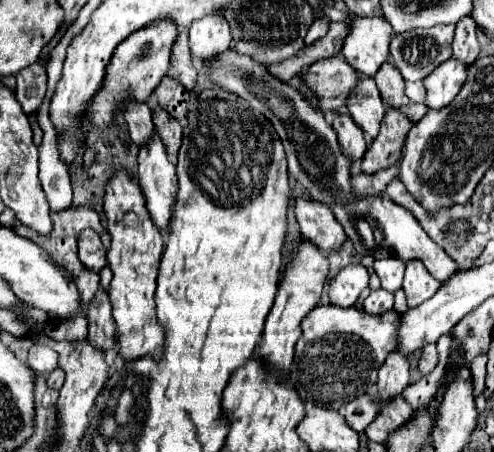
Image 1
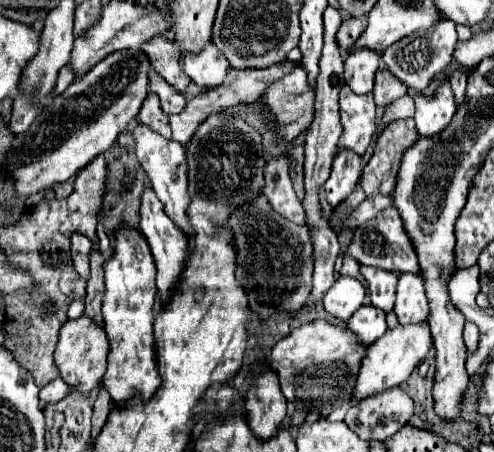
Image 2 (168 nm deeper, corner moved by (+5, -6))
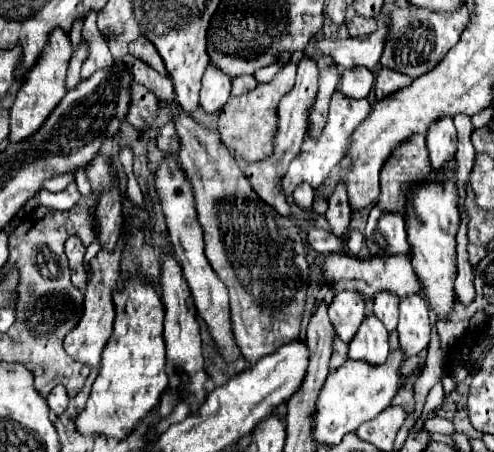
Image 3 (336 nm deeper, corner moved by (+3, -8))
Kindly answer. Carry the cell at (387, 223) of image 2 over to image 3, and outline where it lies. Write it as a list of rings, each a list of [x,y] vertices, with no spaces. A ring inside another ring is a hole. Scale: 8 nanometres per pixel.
[[[377,206],[371,208],[363,236],[373,256],[393,256],[409,252],[407,230],[403,226],[403,220],[403,214],[383,212]]]

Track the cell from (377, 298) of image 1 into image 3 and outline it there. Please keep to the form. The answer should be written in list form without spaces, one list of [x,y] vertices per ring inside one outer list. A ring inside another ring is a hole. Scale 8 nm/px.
[[[367,316],[349,344],[349,358],[367,364],[383,364],[389,356],[387,330],[375,316]]]

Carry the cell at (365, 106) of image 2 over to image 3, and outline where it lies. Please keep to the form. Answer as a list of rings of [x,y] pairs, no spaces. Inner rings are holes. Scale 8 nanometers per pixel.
[[[339,90],[333,92],[331,96],[331,104],[329,104],[329,116],[327,116],[327,124],[321,132],[319,138],[311,138],[311,136],[305,136],[303,138],[303,144],[301,144],[301,150],[299,150],[299,156],[295,156],[295,160],[291,160],[289,164],[289,170],[287,174],[283,176],[281,180],[281,188],[283,188],[283,194],[289,198],[291,192],[301,184],[309,184],[313,188],[317,188],[319,184],[323,184],[323,180],[327,178],[327,174],[331,172],[331,168],[335,168],[341,158],[345,156],[345,150],[349,146],[349,136],[353,134],[353,130],[367,118],[367,114],[371,112],[371,104],[363,98],[363,100],[353,100],[353,98],[347,98],[343,96]]]

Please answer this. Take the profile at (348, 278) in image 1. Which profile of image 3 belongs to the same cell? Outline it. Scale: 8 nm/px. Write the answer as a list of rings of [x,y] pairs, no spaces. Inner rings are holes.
[[[341,292],[329,306],[329,320],[337,336],[349,344],[359,330],[359,324],[365,320],[365,302],[357,296],[357,292]]]

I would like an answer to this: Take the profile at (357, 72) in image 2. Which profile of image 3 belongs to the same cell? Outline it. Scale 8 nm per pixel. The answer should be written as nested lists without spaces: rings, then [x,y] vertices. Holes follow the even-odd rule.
[[[347,68],[341,74],[339,90],[347,98],[367,98],[375,82],[375,76],[367,68]]]

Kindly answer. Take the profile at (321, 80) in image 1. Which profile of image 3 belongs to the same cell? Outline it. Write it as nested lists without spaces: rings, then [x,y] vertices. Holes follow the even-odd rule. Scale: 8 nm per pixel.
[[[287,64],[271,82],[259,84],[255,90],[231,98],[219,112],[219,136],[231,154],[245,162],[263,160],[273,152],[273,132],[277,130],[275,106],[295,86],[295,64]]]

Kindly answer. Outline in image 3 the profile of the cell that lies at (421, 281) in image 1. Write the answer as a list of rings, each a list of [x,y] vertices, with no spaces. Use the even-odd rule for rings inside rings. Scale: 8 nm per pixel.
[[[413,294],[413,296],[407,296],[407,298],[401,300],[399,310],[401,310],[397,324],[399,342],[401,342],[401,348],[407,352],[407,358],[413,358],[423,348],[427,348],[427,344],[429,344],[429,330],[431,330],[429,308],[427,308],[427,302],[421,294]]]

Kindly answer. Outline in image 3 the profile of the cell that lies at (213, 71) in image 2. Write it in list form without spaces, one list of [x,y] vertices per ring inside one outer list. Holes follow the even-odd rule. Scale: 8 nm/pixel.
[[[207,66],[201,86],[201,108],[207,114],[219,112],[227,104],[229,92],[231,92],[231,78],[221,70],[217,70],[215,66]]]

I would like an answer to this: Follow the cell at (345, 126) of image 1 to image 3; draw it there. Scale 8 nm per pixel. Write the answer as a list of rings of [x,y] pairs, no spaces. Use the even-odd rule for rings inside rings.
[[[339,184],[337,190],[333,192],[333,196],[329,198],[329,208],[325,212],[325,218],[331,226],[331,232],[345,240],[347,230],[349,230],[349,222],[351,222],[351,208],[349,208],[347,192],[345,192],[343,184]]]

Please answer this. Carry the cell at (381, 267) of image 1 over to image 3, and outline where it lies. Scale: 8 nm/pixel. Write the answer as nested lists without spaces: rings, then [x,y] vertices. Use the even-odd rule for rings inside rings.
[[[381,292],[375,298],[375,316],[383,322],[387,332],[393,332],[397,328],[397,316],[399,316],[399,298],[391,296],[389,292]]]

